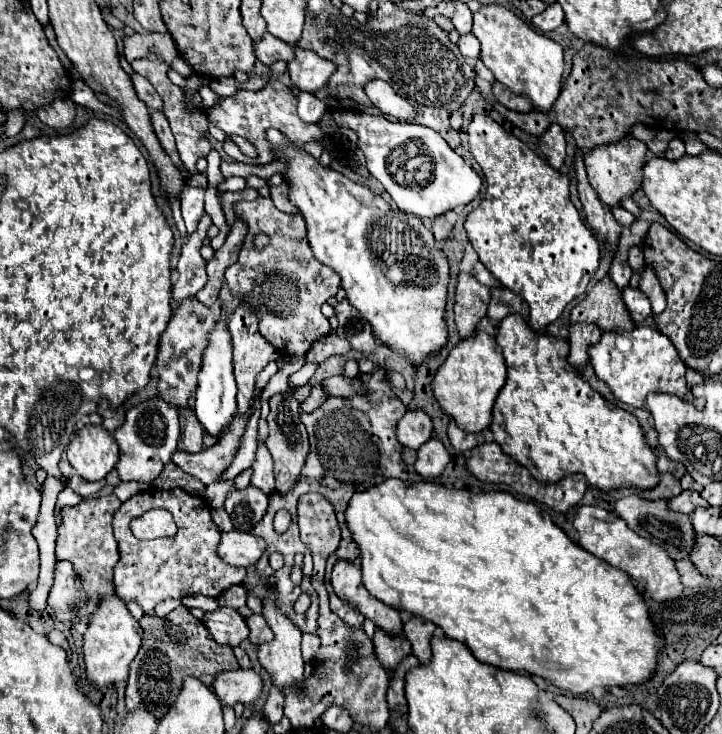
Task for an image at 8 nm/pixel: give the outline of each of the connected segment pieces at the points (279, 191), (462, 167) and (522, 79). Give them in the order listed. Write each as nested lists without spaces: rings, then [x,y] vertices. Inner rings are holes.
[[[280,184],[280,186],[270,186],[270,198],[274,200],[276,208],[288,214],[298,212],[298,208],[294,204],[290,204],[288,200],[288,184]]]
[[[350,110],[334,112],[334,120],[342,128],[358,132],[358,148],[366,156],[368,172],[382,182],[400,212],[418,218],[436,218],[456,206],[472,202],[482,186],[480,176],[458,156],[446,140],[418,124],[390,122],[384,116],[368,116]]]
[[[482,4],[480,10],[474,12],[472,34],[482,44],[482,52],[480,52],[482,62],[486,64],[486,68],[494,72],[498,82],[508,86],[512,92],[530,96],[534,108],[544,112],[550,110],[562,88],[564,52],[560,44],[556,44],[552,38],[544,34],[538,34],[512,10],[494,4]]]

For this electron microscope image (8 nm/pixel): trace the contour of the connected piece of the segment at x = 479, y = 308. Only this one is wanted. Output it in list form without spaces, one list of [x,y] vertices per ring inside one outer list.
[[[460,272],[456,286],[454,316],[460,338],[474,334],[476,324],[486,316],[490,302],[490,288],[482,286],[470,272]]]

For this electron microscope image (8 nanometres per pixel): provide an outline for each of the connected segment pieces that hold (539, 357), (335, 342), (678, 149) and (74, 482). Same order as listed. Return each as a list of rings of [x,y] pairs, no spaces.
[[[512,314],[500,322],[496,342],[502,348],[504,360],[508,364],[508,378],[496,398],[490,430],[504,454],[528,468],[538,482],[560,482],[568,474],[584,474],[590,486],[606,492],[618,488],[650,490],[658,484],[660,478],[656,470],[656,454],[646,444],[636,416],[618,408],[616,404],[612,408],[602,398],[602,394],[584,382],[582,374],[572,364],[568,364],[570,346],[566,340],[536,334],[522,320],[522,316]]]
[[[330,334],[330,336],[324,336],[322,340],[314,342],[310,346],[310,350],[305,355],[306,362],[316,362],[316,364],[322,364],[328,356],[332,354],[348,354],[350,350],[350,344],[342,338],[338,338],[336,334]]]
[[[674,138],[670,144],[668,144],[668,148],[666,148],[666,152],[664,152],[664,158],[668,158],[668,160],[678,160],[678,158],[682,158],[684,156],[684,142],[680,140],[680,138]]]
[[[72,476],[72,478],[68,480],[68,486],[70,486],[72,490],[76,490],[76,492],[78,492],[80,496],[84,496],[84,498],[94,496],[104,484],[106,484],[106,480],[100,480],[100,482],[88,482],[88,480],[80,478],[80,476]]]

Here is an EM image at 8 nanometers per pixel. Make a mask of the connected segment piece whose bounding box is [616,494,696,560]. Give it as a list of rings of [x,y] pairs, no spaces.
[[[630,494],[630,496],[624,496],[616,502],[616,514],[620,518],[626,520],[626,524],[640,536],[648,538],[650,542],[658,544],[660,548],[664,548],[668,552],[668,556],[672,560],[682,560],[682,558],[688,558],[692,548],[694,548],[694,542],[696,542],[696,532],[690,524],[690,516],[686,514],[678,514],[678,512],[672,512],[668,508],[668,500],[644,500],[636,494]]]

